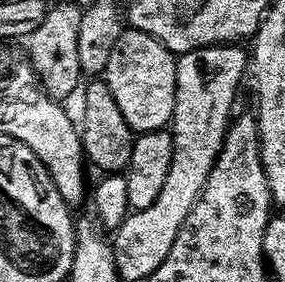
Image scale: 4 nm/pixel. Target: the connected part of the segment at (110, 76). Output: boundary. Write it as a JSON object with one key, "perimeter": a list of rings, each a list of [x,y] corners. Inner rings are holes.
{"perimeter":[[[126,28],[107,59],[103,80],[111,87],[123,119],[133,128],[134,134],[150,133],[166,128],[175,111],[175,67],[177,57],[163,43],[138,29]]]}

